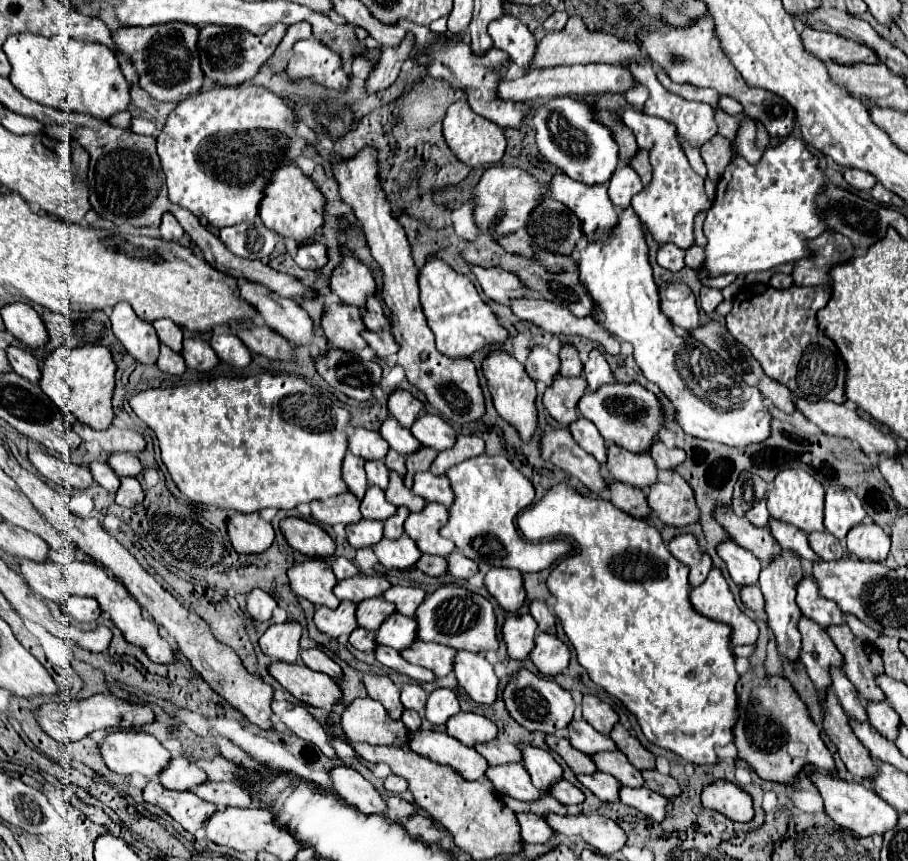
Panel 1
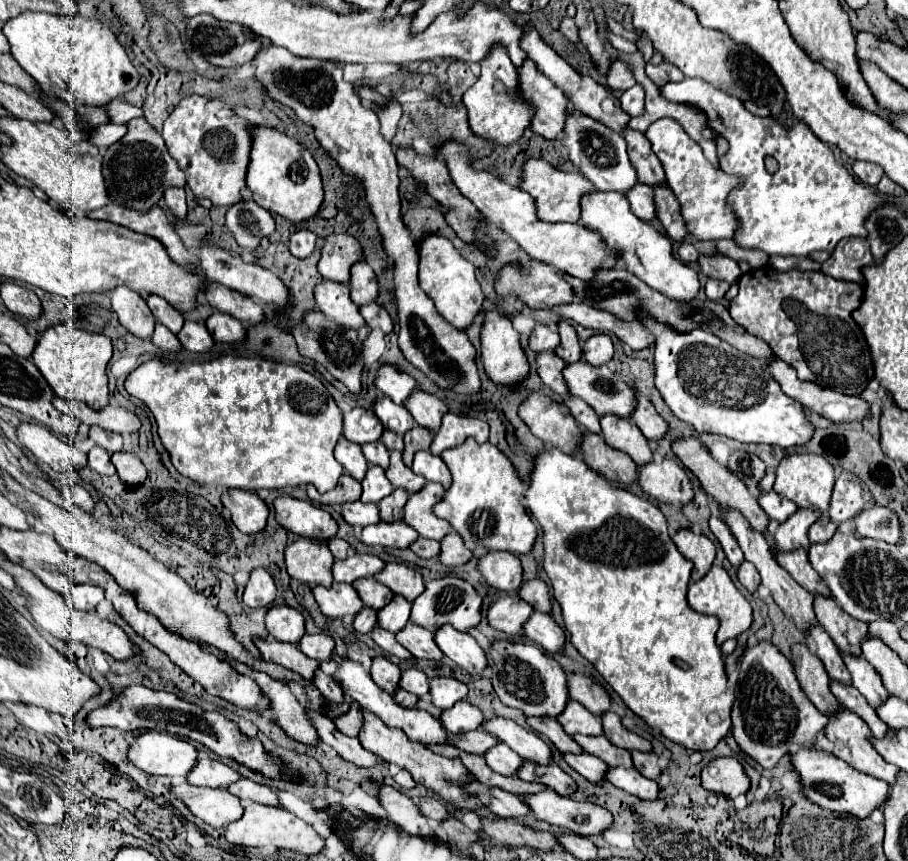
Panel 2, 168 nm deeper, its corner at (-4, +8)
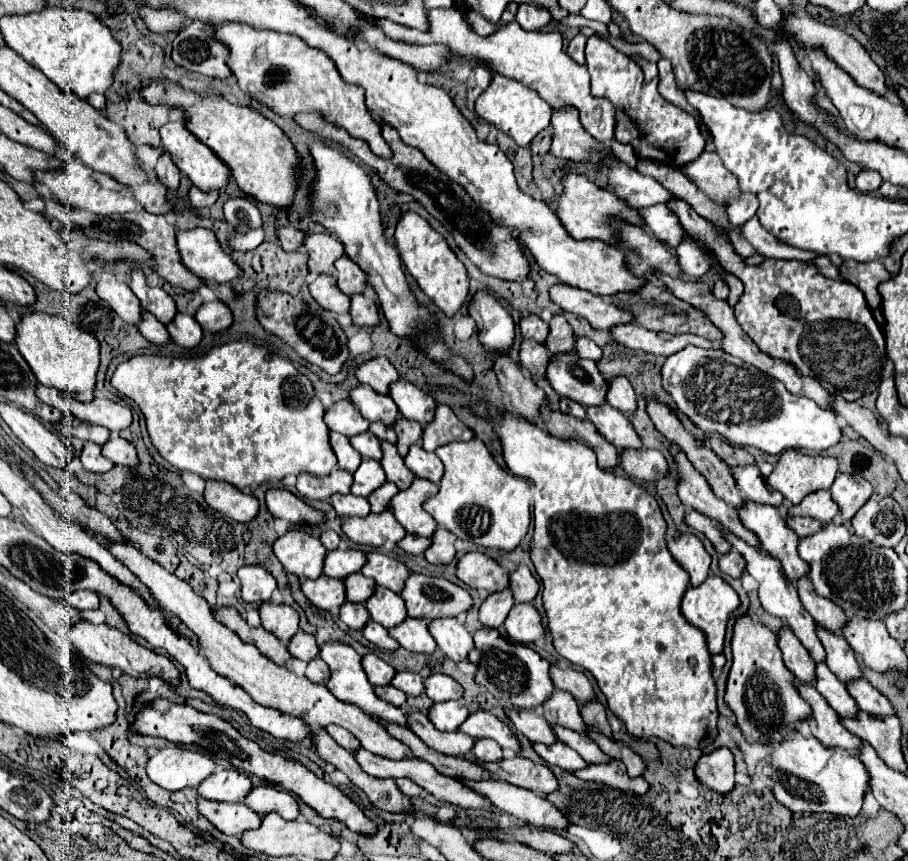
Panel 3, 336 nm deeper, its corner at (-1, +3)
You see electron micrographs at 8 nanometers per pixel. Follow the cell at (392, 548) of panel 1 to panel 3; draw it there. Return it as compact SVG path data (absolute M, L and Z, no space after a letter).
M384 510L382 516L368 514L364 518L348 518L344 520L342 530L354 544L376 548L386 542L400 542L406 536L406 530L394 520L390 510Z

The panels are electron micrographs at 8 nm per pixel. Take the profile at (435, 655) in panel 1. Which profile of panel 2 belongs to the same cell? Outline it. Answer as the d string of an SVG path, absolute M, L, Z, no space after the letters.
M407 623L401 631L395 633L395 637L405 649L411 651L413 657L435 659L435 661L441 661L441 657L443 657L435 639L431 637L431 631L427 631L425 627L417 627L415 623Z

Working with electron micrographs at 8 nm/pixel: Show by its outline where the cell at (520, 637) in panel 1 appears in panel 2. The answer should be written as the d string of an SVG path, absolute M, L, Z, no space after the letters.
M515 593L499 597L487 609L487 621L493 629L499 629L507 635L521 635L523 623L533 613L529 603L523 603Z

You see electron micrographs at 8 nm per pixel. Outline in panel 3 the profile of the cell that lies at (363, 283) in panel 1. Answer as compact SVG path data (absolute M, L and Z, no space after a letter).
M330 234L306 236L304 248L308 250L308 268L312 274L332 274L334 262L344 256L344 244Z

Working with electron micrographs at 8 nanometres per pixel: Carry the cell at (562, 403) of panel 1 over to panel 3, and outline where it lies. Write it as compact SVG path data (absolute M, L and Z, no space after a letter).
M522 342L520 346L520 364L534 376L546 376L546 368L550 364L550 352L544 344Z

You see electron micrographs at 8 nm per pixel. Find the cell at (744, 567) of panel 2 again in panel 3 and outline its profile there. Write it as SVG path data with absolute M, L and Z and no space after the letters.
M732 550L728 556L720 558L720 570L732 578L740 578L746 572L746 560L740 556L740 552Z

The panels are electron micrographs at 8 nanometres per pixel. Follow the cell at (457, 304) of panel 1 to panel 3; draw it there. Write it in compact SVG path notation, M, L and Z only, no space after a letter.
M406 212L406 214L402 214L402 218L396 226L396 246L398 246L398 252L402 256L406 270L414 276L418 286L430 296L430 300L446 316L452 318L462 308L462 304L468 296L470 280L468 280L464 264L450 250L446 240L422 216L418 216L414 212Z

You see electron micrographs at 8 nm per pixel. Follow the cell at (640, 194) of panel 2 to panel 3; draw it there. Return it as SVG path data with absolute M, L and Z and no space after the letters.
M664 204L640 208L638 214L640 214L644 226L650 228L650 232L658 240L668 240L668 250L677 255L676 246L680 244L680 236L684 230L680 228L680 222L676 220L676 216L672 216L672 212Z

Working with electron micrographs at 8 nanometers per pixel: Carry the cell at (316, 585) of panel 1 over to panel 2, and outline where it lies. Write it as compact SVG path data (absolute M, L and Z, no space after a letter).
M301 537L285 547L287 573L307 585L329 587L333 583L331 577L333 561L335 559L327 547L327 541Z

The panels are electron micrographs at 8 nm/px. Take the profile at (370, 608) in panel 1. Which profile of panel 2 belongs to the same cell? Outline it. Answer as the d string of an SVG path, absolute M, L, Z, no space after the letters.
M373 577L371 579L359 579L359 583L353 583L353 587L359 593L361 601L367 607L373 607L377 611L393 599L393 591L389 587L383 587L383 583L375 581Z

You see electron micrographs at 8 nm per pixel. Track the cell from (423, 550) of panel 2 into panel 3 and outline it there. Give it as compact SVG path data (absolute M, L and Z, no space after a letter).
M406 534L406 538L398 542L398 546L408 554L424 554L430 548L430 544L432 544L430 538L420 538L412 534Z

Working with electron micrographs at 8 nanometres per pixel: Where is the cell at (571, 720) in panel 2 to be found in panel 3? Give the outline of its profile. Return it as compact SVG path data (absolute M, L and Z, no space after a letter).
M554 690L554 694L548 698L548 702L544 702L544 718L548 720L550 726L564 726L570 728L578 734L586 734L588 726L584 724L582 716L580 716L580 706L578 702L572 698L572 694L562 692L562 690Z

